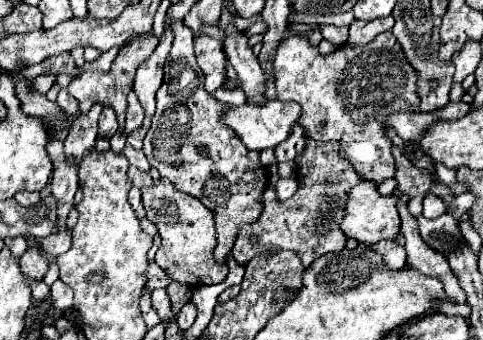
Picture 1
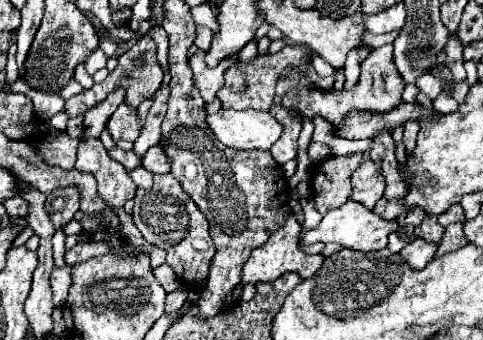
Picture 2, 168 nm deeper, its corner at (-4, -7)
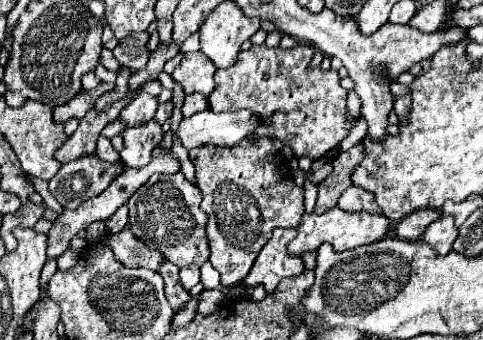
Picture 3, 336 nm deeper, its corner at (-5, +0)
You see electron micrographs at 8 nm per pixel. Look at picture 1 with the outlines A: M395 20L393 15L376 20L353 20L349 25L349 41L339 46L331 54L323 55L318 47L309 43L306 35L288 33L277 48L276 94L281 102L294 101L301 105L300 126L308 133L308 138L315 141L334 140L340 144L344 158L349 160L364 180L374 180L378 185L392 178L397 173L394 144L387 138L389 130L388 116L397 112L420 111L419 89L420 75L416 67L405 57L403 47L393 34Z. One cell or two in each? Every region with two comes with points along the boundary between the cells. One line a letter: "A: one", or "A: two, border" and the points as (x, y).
A: two, border (391, 30), (388, 29), (379, 33), (366, 43), (348, 43)

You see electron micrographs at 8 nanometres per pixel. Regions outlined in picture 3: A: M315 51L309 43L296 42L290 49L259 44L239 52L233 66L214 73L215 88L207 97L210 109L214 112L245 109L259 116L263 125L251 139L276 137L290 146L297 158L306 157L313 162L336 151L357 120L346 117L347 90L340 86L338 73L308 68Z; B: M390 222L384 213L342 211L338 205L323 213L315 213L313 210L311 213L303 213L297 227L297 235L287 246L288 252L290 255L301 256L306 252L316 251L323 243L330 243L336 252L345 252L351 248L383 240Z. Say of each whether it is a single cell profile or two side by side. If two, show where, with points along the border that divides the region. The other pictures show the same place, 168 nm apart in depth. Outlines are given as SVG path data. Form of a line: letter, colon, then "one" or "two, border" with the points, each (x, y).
A: one
B: one

